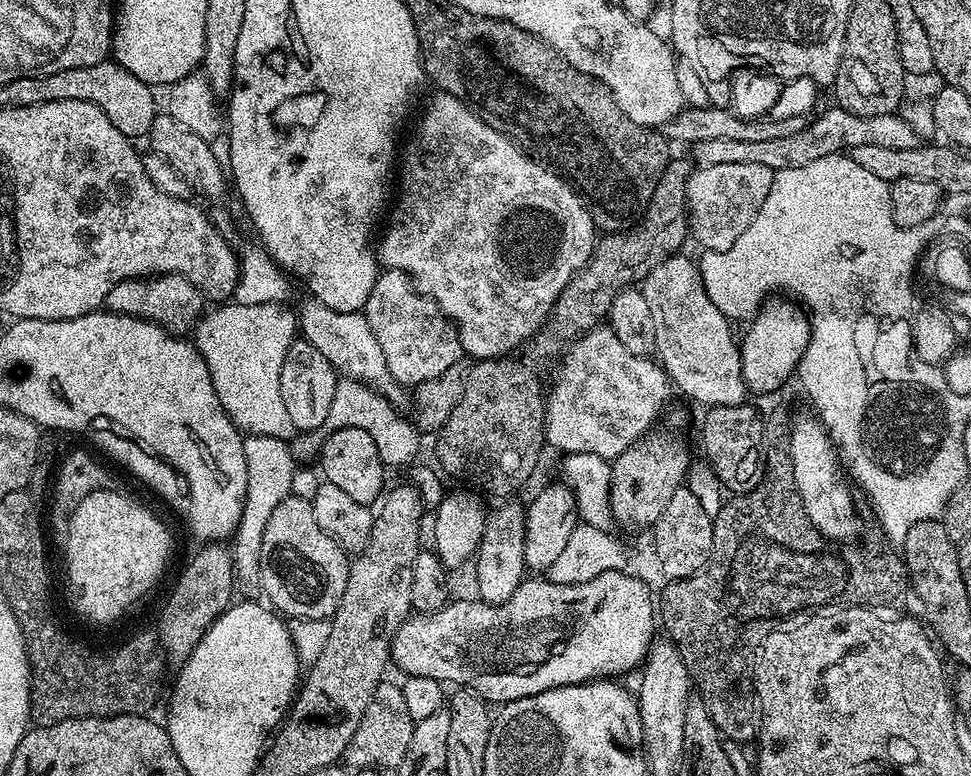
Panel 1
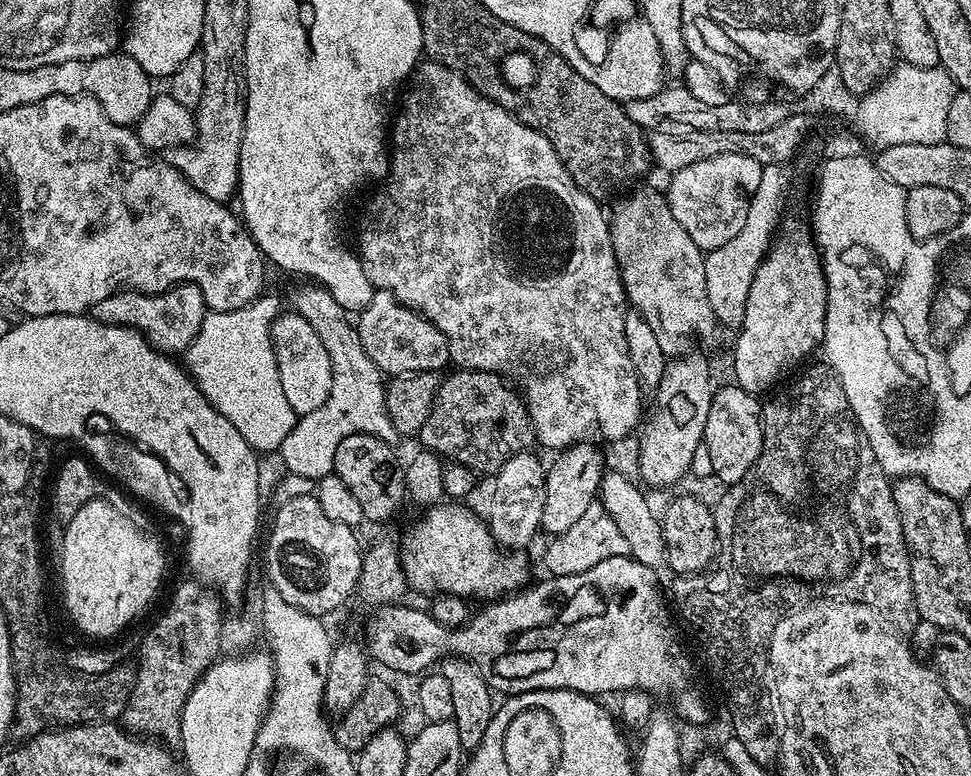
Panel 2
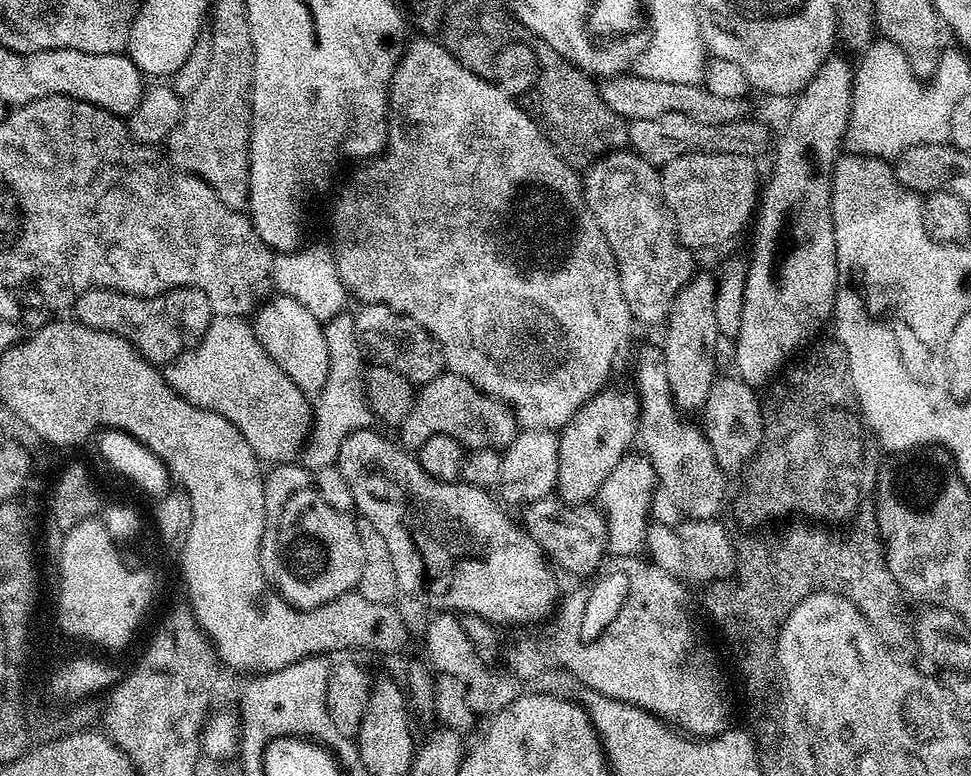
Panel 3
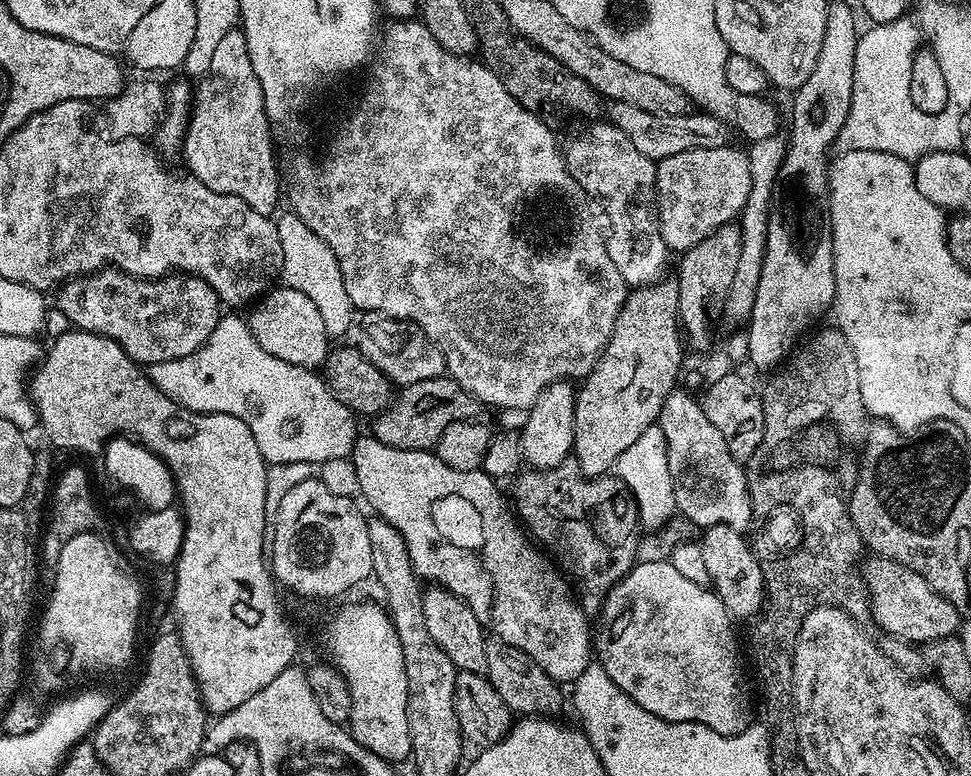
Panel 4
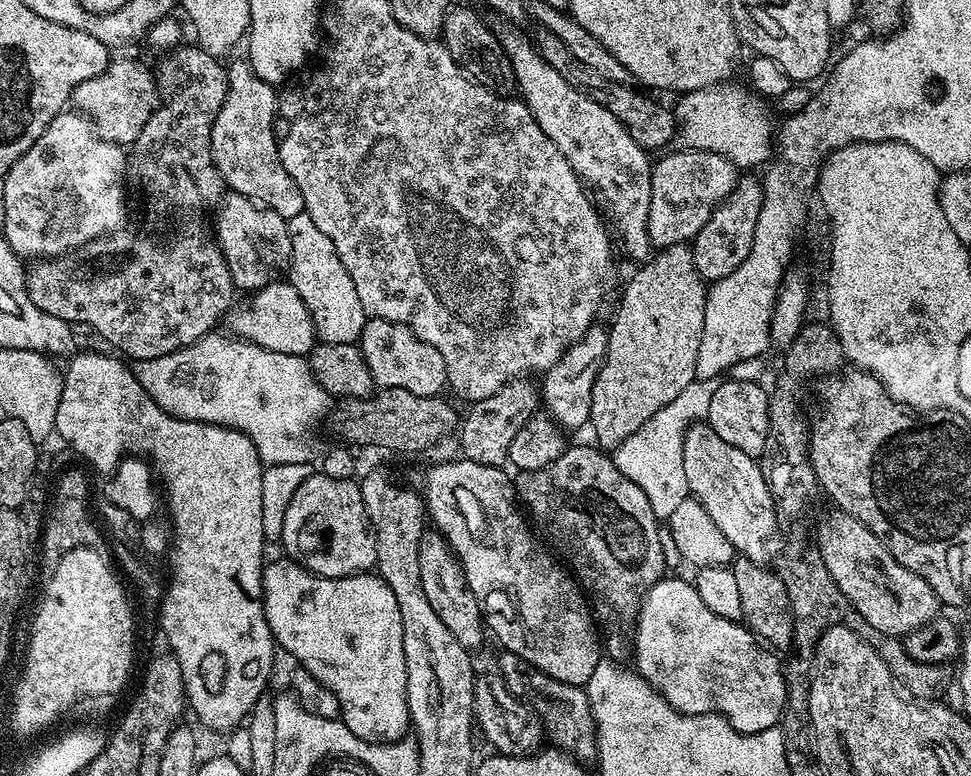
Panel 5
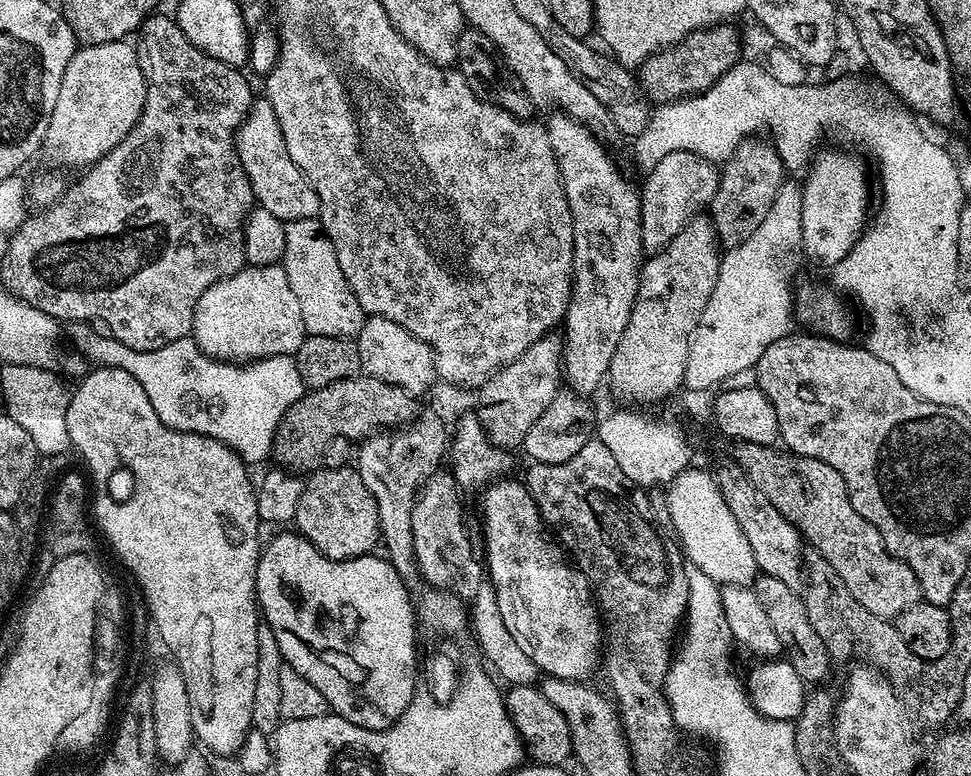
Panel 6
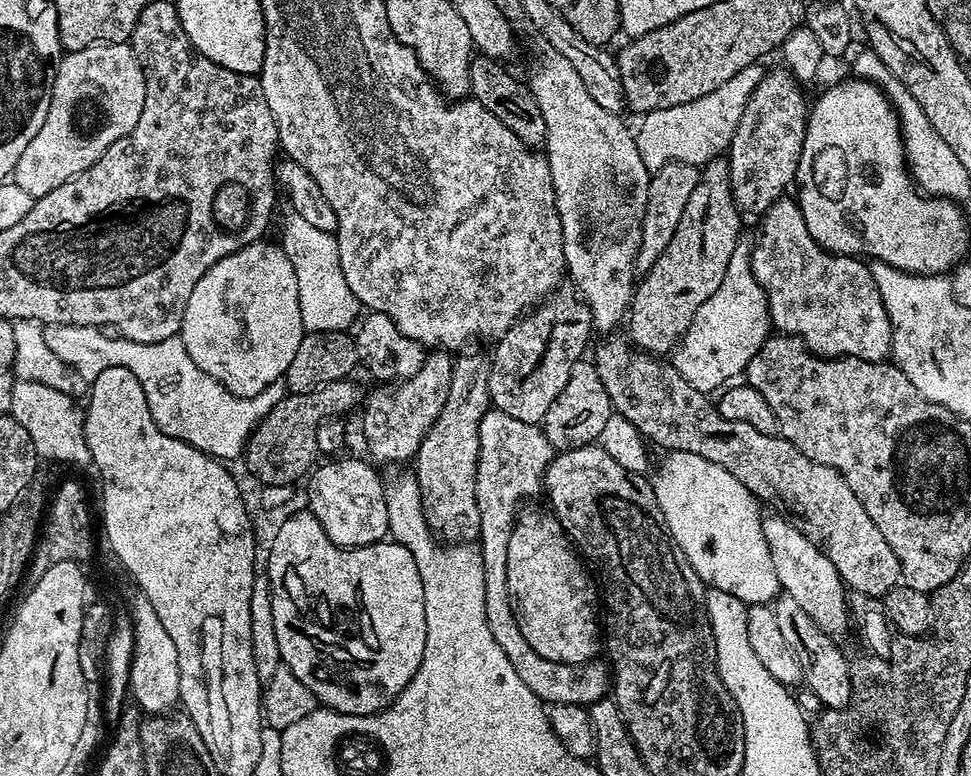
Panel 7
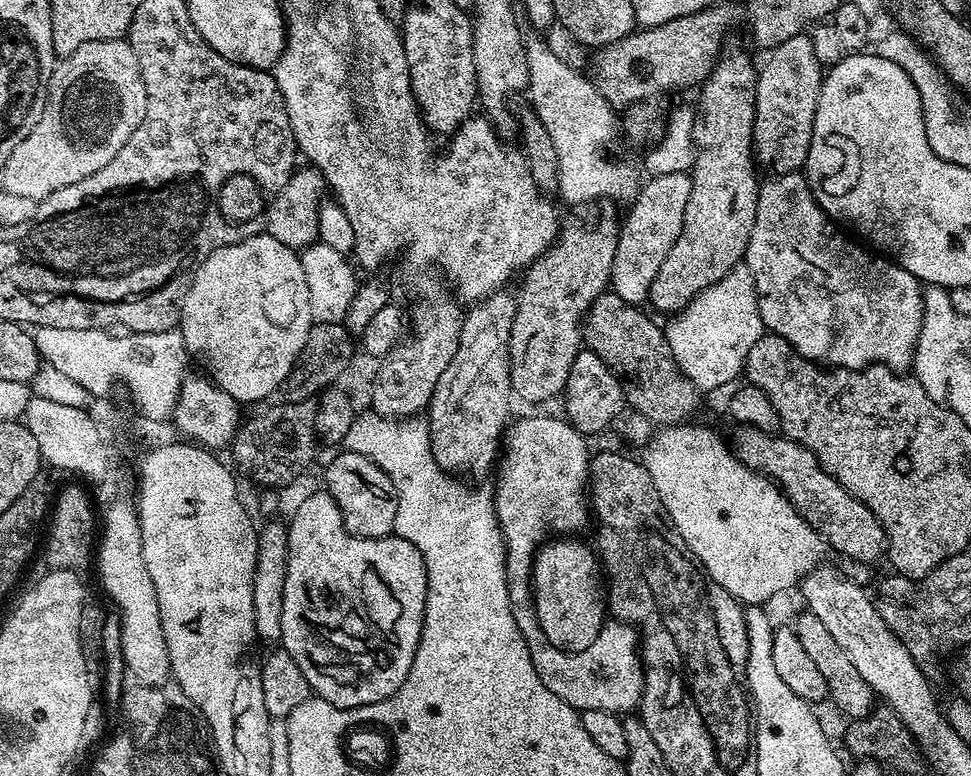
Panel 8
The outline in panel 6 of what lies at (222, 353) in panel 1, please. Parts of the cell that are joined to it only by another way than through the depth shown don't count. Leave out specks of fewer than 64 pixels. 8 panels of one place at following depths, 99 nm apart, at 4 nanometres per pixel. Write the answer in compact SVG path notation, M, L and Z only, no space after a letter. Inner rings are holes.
M72 322L67 325L66 336L67 339L68 336L72 339L71 347L75 351L81 352L93 365L126 370L126 374L138 378L138 386L146 390L146 398L150 398L154 414L158 414L158 418L162 418L166 426L214 438L234 449L249 466L260 464L271 457L274 434L286 410L290 410L290 406L294 406L294 402L298 402L298 398L302 398L306 391L302 374L298 374L298 366L291 356L271 356L247 362L215 360L207 356L191 338L158 346L158 350L143 352L118 342L110 334L100 336L92 328L95 327L88 322Z

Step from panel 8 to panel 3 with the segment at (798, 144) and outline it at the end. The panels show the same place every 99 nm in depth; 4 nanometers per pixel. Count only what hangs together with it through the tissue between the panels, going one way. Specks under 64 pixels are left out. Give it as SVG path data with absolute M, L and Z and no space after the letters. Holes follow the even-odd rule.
M697 271L674 298L668 311L662 351L666 358L666 374L670 377L672 397L677 408L685 413L703 409L713 384L718 379L716 353L722 344L718 330L718 318L714 318L716 309L717 277L708 272Z

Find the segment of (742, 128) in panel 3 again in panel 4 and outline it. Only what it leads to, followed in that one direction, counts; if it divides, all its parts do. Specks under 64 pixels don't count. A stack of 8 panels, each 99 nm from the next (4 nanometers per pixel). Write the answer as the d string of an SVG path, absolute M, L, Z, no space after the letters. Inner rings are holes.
M610 100L606 104L606 116L615 128L630 138L630 142L634 142L637 150L642 150L646 158L654 161L670 158L670 154L682 154L682 150L722 148L729 143L729 125L703 110L689 111L686 116L659 116L650 114L650 110L638 110L638 106L630 106L627 102Z

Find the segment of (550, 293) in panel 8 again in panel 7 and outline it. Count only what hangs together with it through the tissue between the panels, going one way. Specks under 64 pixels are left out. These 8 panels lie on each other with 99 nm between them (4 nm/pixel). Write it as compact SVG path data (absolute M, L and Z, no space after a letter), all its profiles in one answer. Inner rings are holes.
M557 290L543 302L536 305L527 314L506 330L506 334L495 341L496 348L490 355L488 370L488 396L495 411L510 414L510 418L518 418L527 424L540 424L546 410L554 403L554 398L562 394L562 386L570 382L570 370L585 355L584 347L588 344L588 335L593 335L592 315L579 299L572 300L571 291Z

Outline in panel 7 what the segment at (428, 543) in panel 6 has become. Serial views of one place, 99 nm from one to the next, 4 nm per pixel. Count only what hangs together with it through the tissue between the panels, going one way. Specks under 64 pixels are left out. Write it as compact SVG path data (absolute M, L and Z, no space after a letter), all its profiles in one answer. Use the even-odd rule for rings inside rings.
M463 356L453 363L446 406L442 406L442 414L438 414L434 426L430 426L426 438L422 438L420 449L414 457L414 475L422 498L424 517L441 537L452 536L448 538L472 538L480 531L476 463L480 449L480 423L490 410L489 361L480 356Z

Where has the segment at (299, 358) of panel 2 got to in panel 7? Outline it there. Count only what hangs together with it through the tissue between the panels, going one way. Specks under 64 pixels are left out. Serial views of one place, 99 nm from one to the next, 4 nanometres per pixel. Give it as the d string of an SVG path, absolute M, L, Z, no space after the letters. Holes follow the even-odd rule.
M261 238L252 244L241 244L236 252L214 262L214 266L198 278L198 286L190 290L190 302L186 302L178 333L182 346L186 346L186 354L190 354L198 370L222 382L222 386L236 396L253 396L287 377L290 362L294 362L294 354L298 354L298 346L306 335L294 266L279 243L267 244L266 241Z

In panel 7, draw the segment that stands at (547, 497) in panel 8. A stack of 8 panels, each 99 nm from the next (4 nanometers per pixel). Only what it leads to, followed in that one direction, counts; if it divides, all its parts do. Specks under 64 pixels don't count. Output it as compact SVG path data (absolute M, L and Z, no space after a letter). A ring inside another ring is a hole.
M489 410L480 423L480 449L478 450L478 462L476 463L476 501L478 502L478 514L480 515L480 531L478 533L478 547L484 562L486 574L486 610L490 622L491 633L502 646L506 658L510 658L510 666L518 670L518 678L538 694L538 698L549 705L555 704L579 704L591 706L598 700L603 700L610 692L610 668L607 663L589 662L587 664L567 664L566 662L550 662L550 658L542 658L530 642L522 634L522 630L516 621L516 614L512 607L511 599L504 593L508 591L508 543L512 533L512 525L518 515L523 496L541 495L544 487L544 475L554 455L552 443L546 438L543 427L540 424L527 424L520 422L518 418L510 418L510 414Z

